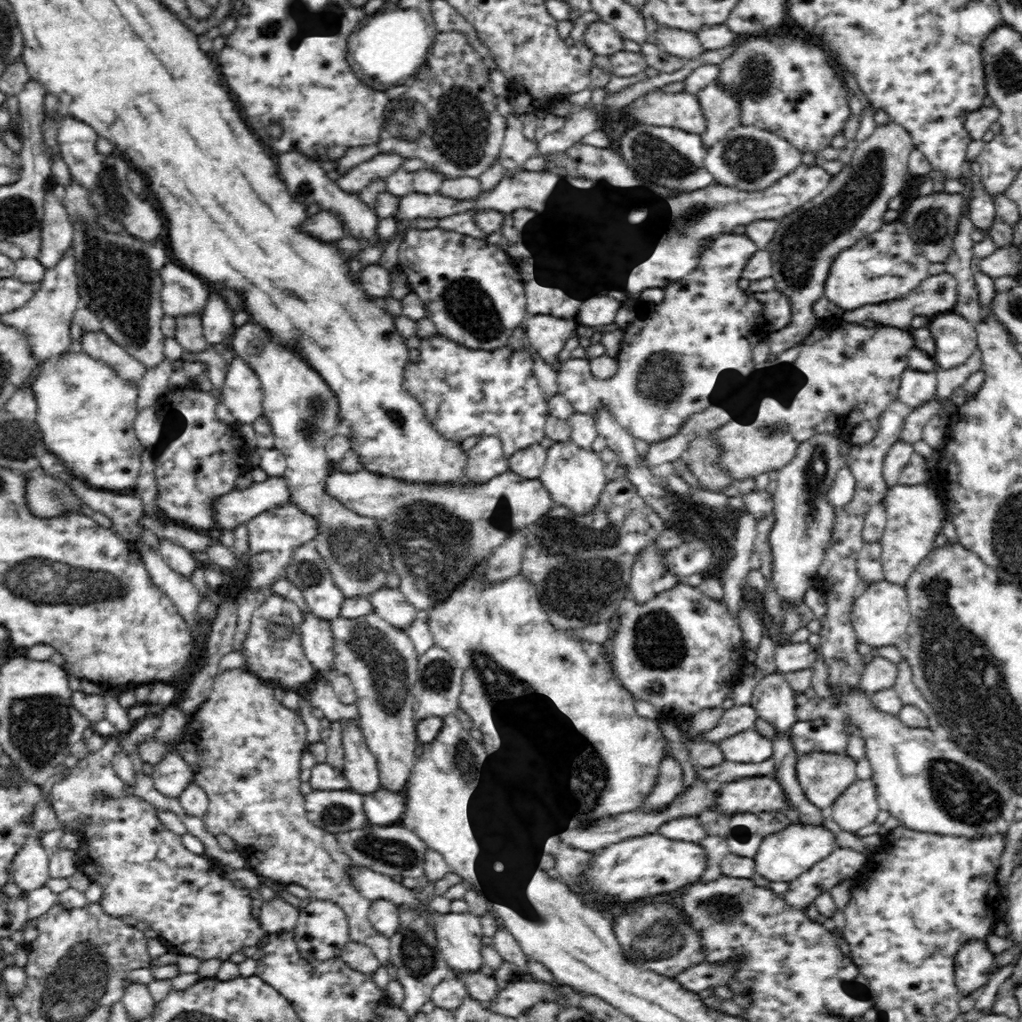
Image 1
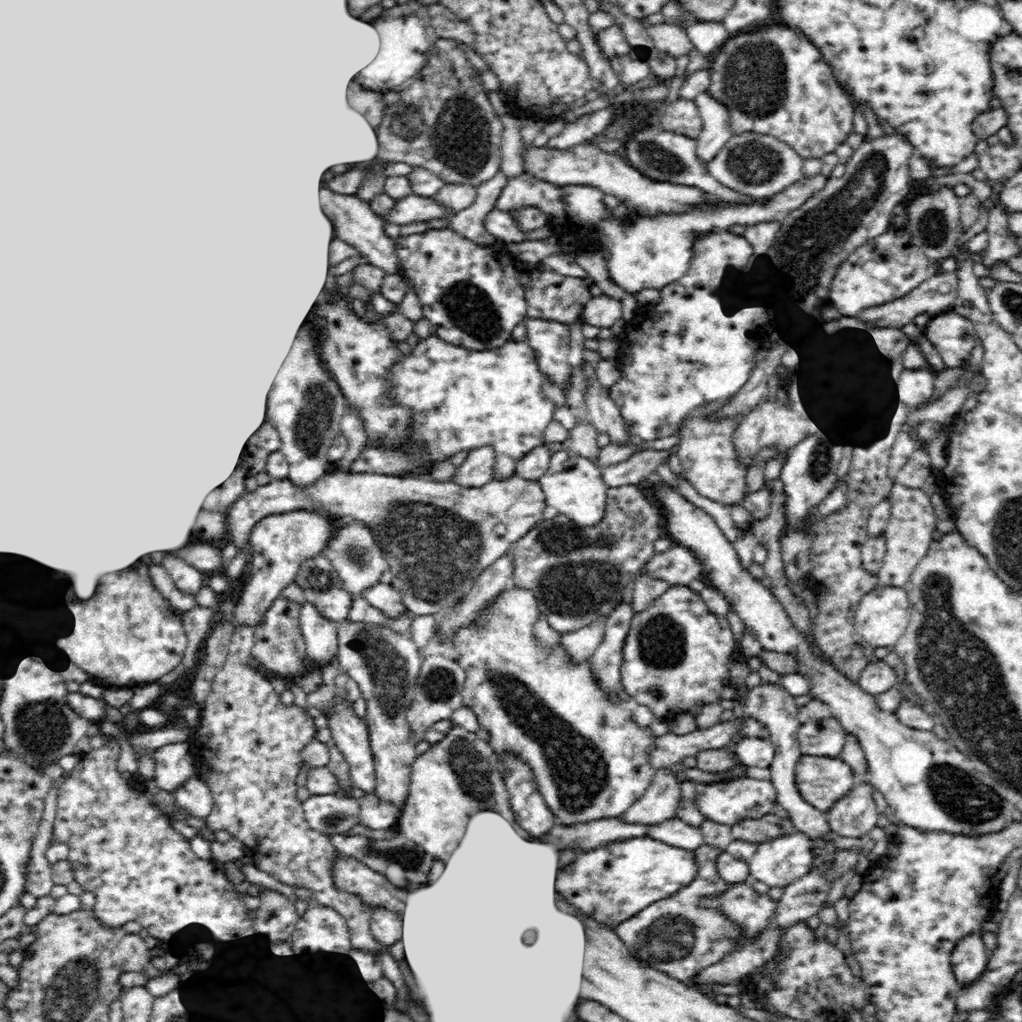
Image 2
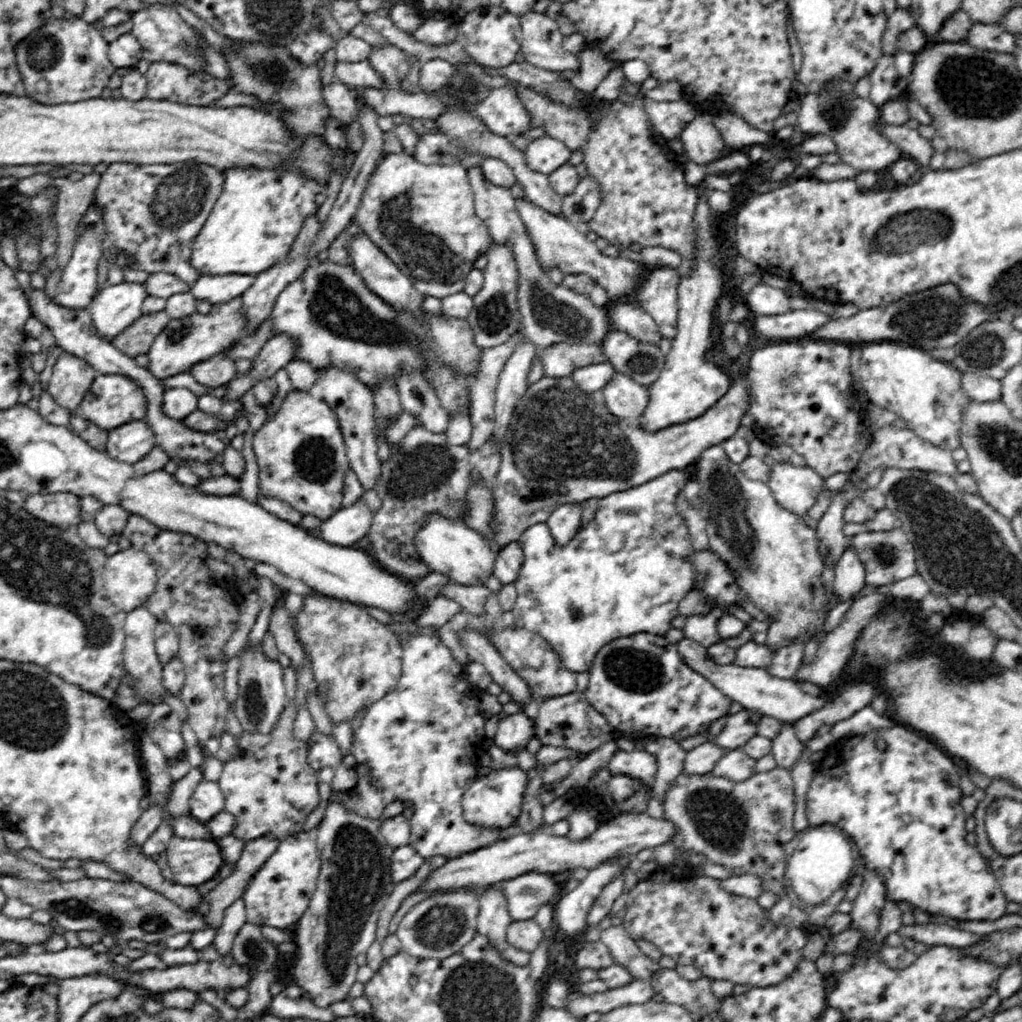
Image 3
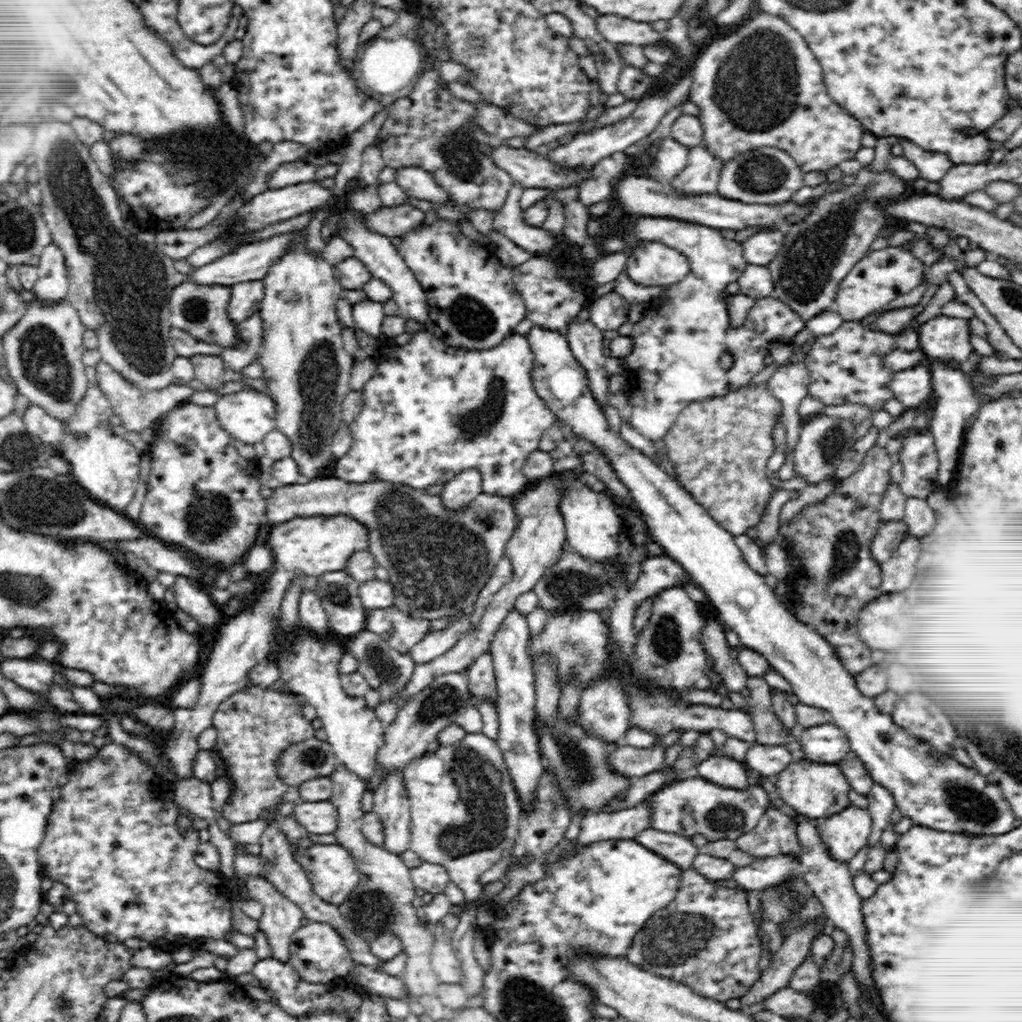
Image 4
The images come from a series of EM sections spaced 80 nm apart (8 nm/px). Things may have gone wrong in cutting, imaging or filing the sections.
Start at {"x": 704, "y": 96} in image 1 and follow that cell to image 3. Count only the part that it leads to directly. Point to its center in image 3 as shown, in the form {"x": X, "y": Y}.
{"x": 492, "y": 921}

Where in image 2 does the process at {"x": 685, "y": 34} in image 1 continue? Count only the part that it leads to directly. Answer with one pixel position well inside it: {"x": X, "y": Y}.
{"x": 670, "y": 38}

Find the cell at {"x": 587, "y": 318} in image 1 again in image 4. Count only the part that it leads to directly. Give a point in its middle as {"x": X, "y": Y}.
{"x": 610, "y": 312}

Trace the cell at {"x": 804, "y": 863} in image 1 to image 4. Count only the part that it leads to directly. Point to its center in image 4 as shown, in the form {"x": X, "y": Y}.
{"x": 766, "y": 873}

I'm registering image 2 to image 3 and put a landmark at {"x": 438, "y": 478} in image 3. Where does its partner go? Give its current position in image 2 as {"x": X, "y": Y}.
{"x": 562, "y": 573}

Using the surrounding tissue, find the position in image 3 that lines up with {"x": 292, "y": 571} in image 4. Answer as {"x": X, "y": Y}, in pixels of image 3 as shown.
{"x": 681, "y": 361}

